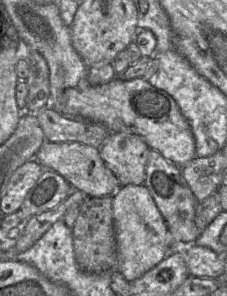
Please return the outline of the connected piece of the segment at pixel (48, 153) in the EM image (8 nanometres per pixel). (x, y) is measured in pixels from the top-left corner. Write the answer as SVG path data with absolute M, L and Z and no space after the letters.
M45 141L37 151L35 159L44 169L51 169L64 177L74 188L90 197L112 196L120 188L115 174L105 165L100 148L80 142Z

